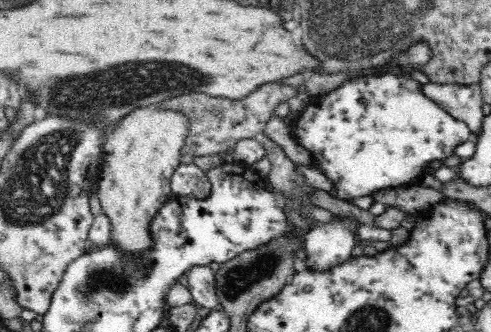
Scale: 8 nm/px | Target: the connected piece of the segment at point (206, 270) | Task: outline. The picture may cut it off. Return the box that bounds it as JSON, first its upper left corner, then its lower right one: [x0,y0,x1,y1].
[187,265,218,310]

